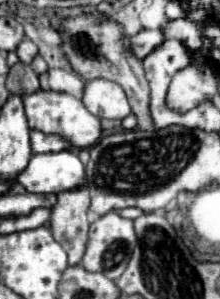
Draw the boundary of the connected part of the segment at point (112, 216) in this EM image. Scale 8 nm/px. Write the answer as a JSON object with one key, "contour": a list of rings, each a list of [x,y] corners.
{"contour":[[[109,210],[107,214],[99,216],[91,224],[91,228],[89,228],[89,244],[87,244],[85,256],[81,260],[81,266],[85,270],[101,272],[101,274],[107,274],[107,278],[111,278],[111,280],[117,280],[125,272],[127,262],[129,262],[135,246],[137,246],[137,234],[135,234],[135,228],[133,228],[133,220],[121,218],[117,210]]]}

